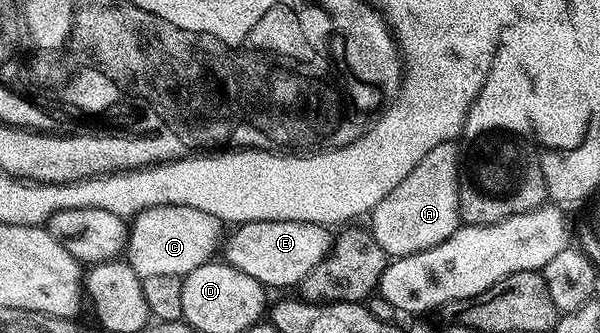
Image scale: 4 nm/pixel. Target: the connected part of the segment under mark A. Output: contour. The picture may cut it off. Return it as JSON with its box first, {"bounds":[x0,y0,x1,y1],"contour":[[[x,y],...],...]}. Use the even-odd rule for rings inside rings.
{"bounds":[369,141,461,257],"contour":[[[452,141],[433,145],[433,149],[424,151],[421,161],[417,161],[417,165],[405,177],[405,181],[401,181],[401,185],[397,185],[397,189],[393,189],[393,193],[386,195],[377,204],[375,210],[370,212],[369,229],[375,235],[377,245],[381,245],[381,249],[385,249],[388,257],[412,255],[421,253],[425,249],[433,249],[433,245],[441,245],[441,241],[448,239],[461,225],[459,217],[459,169],[461,166],[459,145],[458,142]]]}

